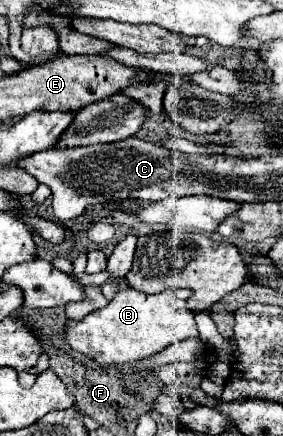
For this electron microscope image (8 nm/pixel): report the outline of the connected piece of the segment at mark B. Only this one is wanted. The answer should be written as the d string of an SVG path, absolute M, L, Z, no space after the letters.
M134 288L118 292L106 308L84 316L80 322L68 322L64 326L64 340L86 358L108 364L132 364L148 358L166 346L198 338L194 312L188 308L190 290L164 290L160 294L144 294Z

